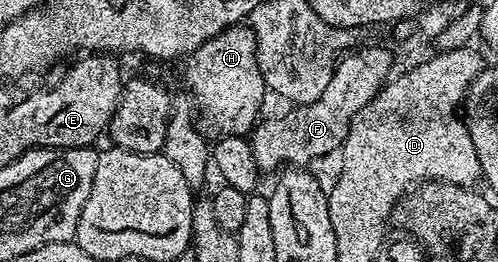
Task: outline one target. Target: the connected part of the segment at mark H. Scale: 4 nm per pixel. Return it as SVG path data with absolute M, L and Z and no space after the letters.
M250 26L226 28L187 56L184 65L184 83L200 106L198 126L205 139L215 141L235 135L247 136L256 127L266 88L256 58L256 37Z

